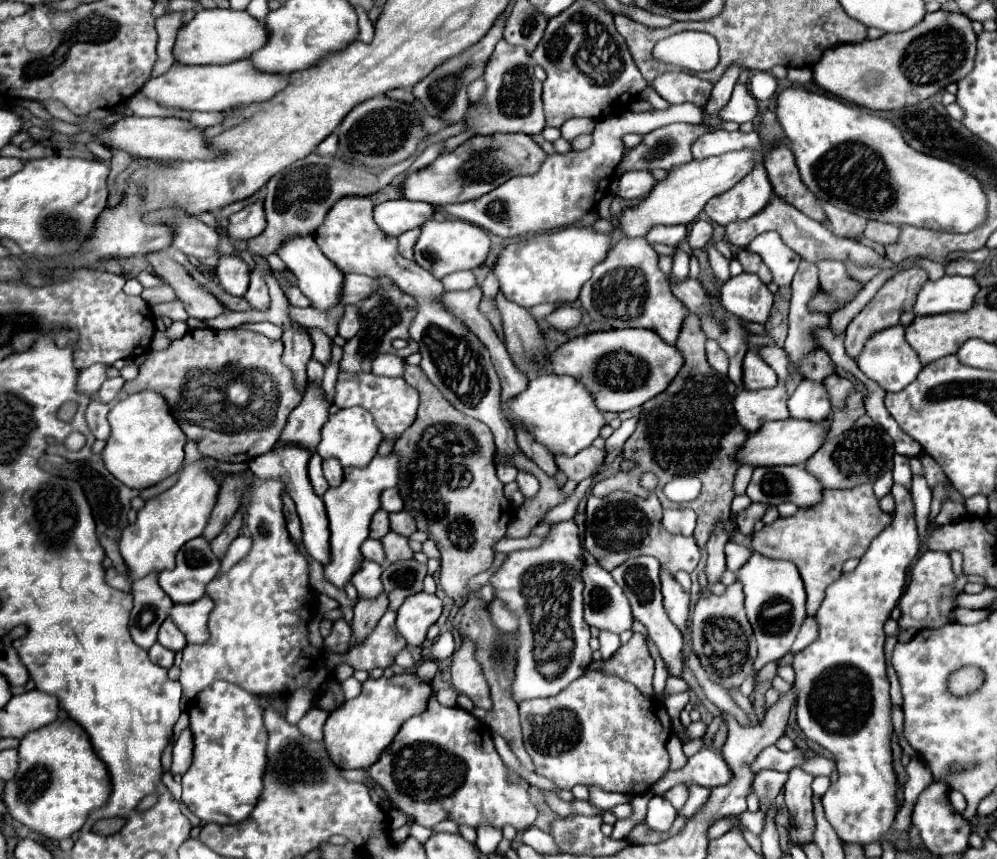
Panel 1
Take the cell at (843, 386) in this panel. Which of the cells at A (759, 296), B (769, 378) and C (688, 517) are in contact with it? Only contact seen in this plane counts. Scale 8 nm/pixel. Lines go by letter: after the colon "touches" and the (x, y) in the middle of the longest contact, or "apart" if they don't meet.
A: apart
B: apart
C: apart

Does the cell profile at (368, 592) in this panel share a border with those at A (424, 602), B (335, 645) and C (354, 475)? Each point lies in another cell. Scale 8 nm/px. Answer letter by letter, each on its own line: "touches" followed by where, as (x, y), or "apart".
A: apart
B: apart
C: touches (357, 570)

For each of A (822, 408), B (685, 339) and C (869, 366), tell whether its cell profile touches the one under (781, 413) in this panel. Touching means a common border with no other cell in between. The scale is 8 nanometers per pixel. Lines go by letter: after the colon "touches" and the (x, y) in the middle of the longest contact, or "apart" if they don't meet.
A: touches (787, 407)
B: touches (734, 414)
C: apart

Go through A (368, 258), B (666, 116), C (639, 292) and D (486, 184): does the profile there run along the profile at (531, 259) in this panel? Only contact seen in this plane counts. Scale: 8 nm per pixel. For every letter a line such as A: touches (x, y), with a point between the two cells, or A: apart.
A: apart
B: touches (548, 230)
C: touches (591, 275)
D: apart

